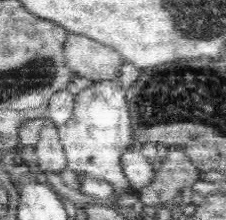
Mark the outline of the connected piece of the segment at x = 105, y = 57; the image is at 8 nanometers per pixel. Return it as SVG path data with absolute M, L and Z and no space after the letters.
M68 33L63 58L74 76L91 81L117 80L125 62L118 51L86 36Z

